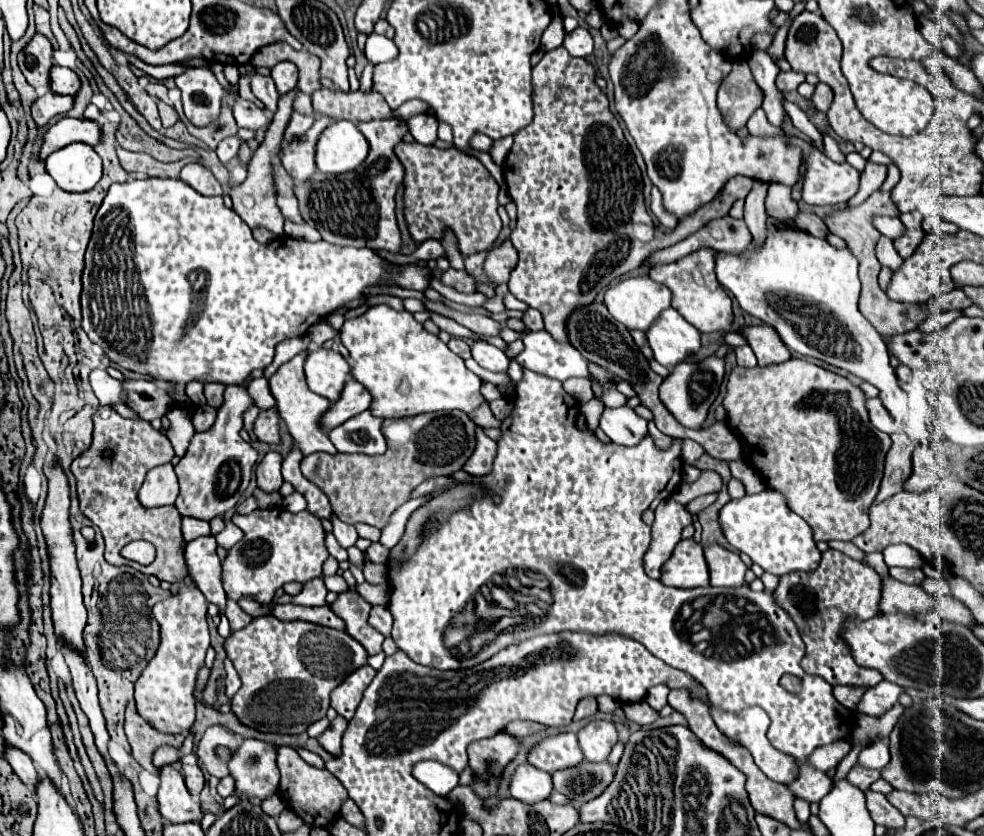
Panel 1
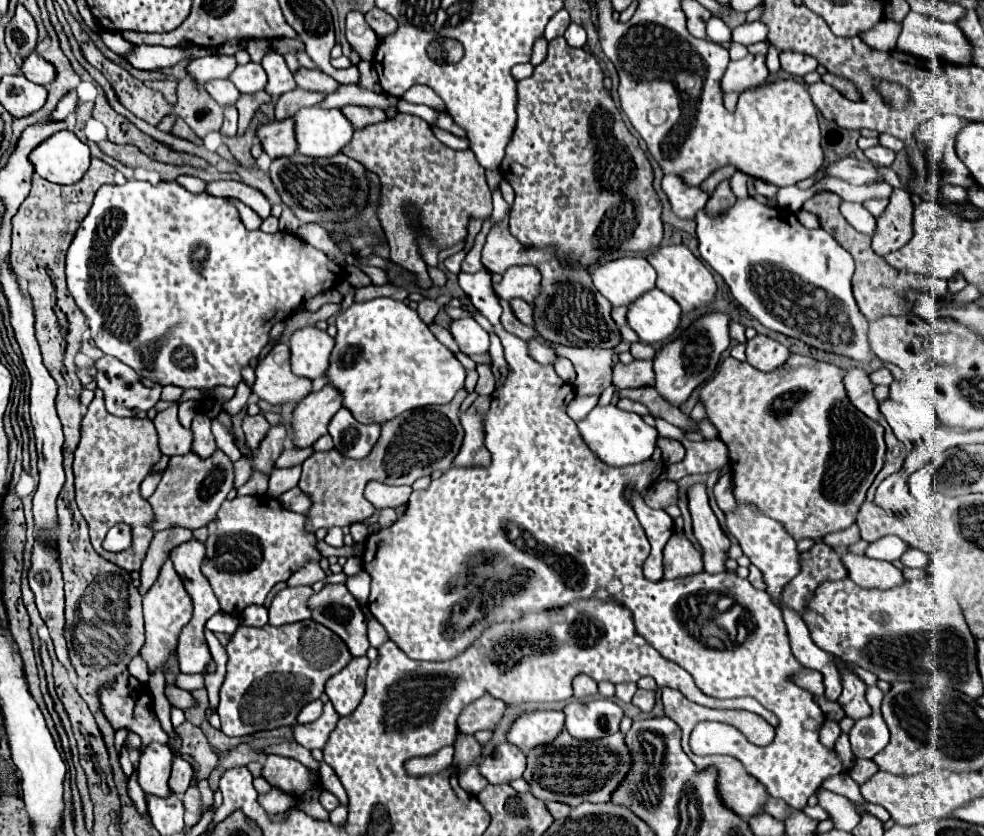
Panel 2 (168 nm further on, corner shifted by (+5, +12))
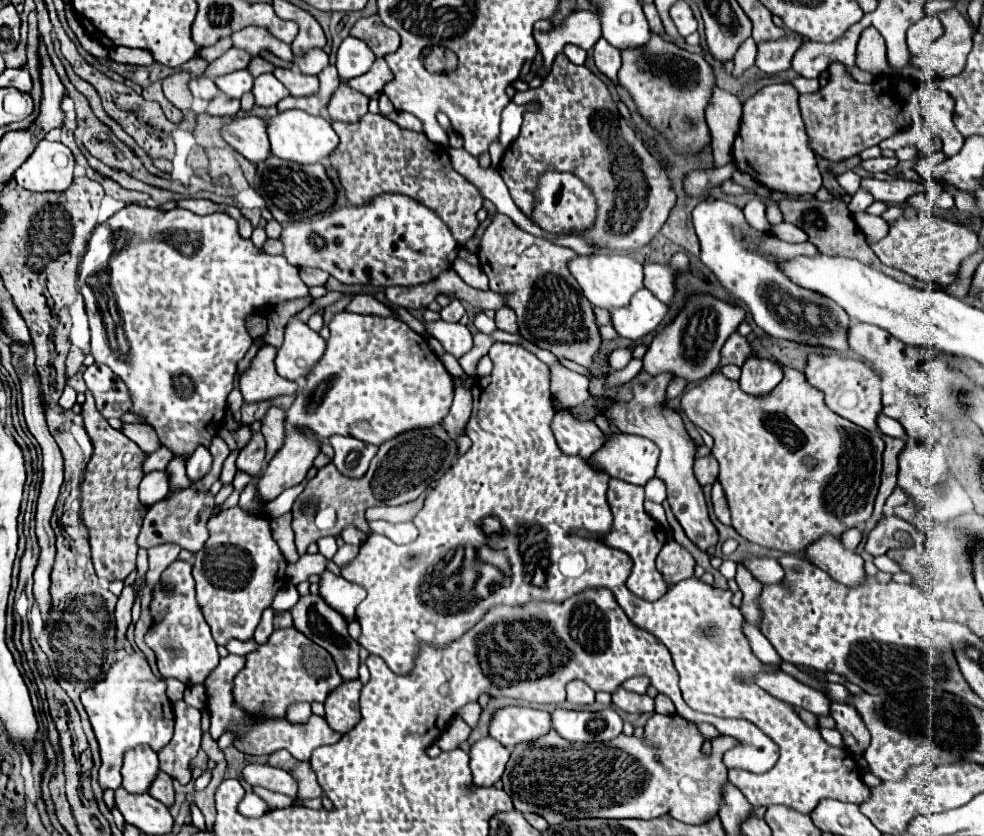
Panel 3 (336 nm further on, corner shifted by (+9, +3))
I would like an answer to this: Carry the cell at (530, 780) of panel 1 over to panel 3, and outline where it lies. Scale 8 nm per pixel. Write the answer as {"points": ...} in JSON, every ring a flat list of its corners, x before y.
{"points":[[492,737,474,743,470,751,470,769,474,783,480,787,492,787,496,781,500,781,508,757,510,751]]}

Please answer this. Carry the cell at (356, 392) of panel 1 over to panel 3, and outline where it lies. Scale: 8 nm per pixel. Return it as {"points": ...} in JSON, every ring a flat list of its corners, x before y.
{"points":[[286,425,286,441,282,449,258,479,258,493,262,501,270,501,284,489,302,483,318,453,320,447,316,445,316,437,308,437,308,433,300,433,300,429]]}

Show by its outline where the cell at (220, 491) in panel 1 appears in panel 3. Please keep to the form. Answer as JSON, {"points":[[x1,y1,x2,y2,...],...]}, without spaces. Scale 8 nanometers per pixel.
{"points":[[192,485,182,491,172,491,172,493,168,493,168,497,160,499,158,503,148,507,144,525,140,529,140,537,136,543,142,549,150,549,154,545,162,545,162,543,174,543,174,545,180,545,182,549,196,553,202,549,202,545,208,539,206,521,210,519,214,507,216,505,214,505,212,491,196,493,196,489,192,489]]}

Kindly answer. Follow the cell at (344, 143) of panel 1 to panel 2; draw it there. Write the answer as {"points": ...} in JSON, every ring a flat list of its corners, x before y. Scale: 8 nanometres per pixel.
{"points":[[310,106,294,114,294,134,300,154,328,158,336,156,350,142,354,128,340,110]]}

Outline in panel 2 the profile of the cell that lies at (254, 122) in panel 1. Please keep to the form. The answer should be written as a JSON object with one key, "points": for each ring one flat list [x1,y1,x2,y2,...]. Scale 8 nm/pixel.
{"points":[[210,80,204,84,206,92,220,104,234,104,240,98,240,92,236,92,236,86,230,80]]}

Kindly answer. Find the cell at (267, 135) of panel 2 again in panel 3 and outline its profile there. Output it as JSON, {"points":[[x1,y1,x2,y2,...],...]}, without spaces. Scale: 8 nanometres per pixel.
{"points":[[248,115,234,119,222,127,222,137,252,163,260,163,270,157,268,125,260,117]]}

